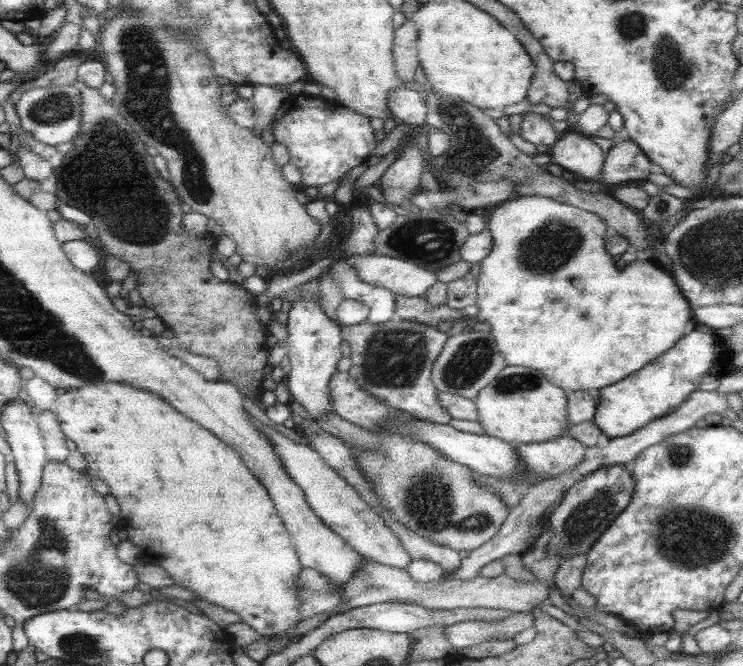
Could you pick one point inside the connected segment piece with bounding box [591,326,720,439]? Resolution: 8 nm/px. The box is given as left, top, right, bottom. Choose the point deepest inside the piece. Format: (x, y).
(658, 387)

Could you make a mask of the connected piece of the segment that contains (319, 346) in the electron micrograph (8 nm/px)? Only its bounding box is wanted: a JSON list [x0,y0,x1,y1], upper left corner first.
[285,296,342,420]

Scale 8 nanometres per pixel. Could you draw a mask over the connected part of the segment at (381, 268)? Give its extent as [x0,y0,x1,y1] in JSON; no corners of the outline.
[346,254,438,300]

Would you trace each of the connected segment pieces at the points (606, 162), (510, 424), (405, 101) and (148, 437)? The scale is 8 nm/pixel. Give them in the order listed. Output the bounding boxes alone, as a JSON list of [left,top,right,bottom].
[[598,139,650,184],[473,366,568,447],[387,88,426,129],[53,382,304,637]]

